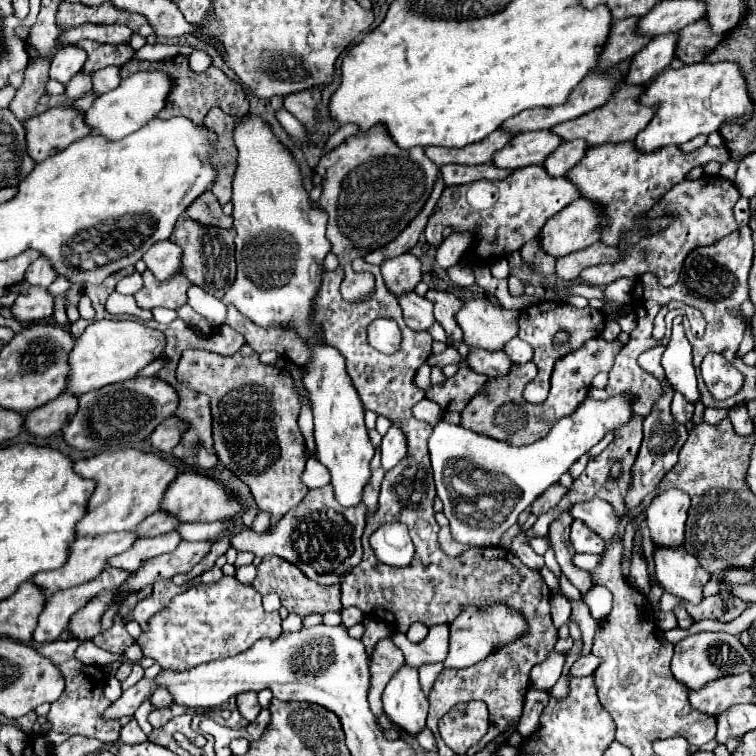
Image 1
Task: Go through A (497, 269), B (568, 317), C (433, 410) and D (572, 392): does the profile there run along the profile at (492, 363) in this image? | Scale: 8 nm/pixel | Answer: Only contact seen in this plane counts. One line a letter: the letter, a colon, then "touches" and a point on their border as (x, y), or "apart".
A: apart
B: apart
C: apart
D: touches (503, 376)

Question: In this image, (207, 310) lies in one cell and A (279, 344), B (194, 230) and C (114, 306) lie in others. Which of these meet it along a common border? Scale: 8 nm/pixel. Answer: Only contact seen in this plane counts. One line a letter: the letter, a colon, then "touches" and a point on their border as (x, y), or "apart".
A: touches (226, 314)
B: touches (207, 291)
C: apart

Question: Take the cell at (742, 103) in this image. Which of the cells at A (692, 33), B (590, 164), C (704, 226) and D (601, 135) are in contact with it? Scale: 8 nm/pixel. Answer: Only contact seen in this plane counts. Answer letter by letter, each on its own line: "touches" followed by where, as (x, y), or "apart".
A: touches (695, 63)
B: touches (653, 149)
C: apart
D: touches (646, 105)

